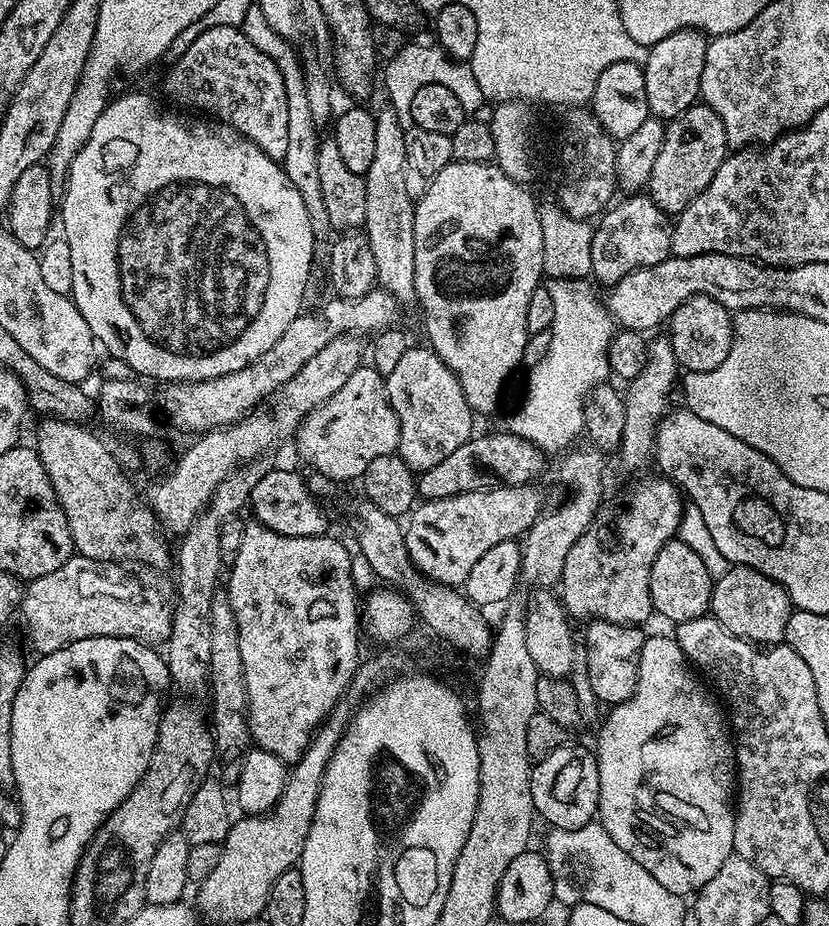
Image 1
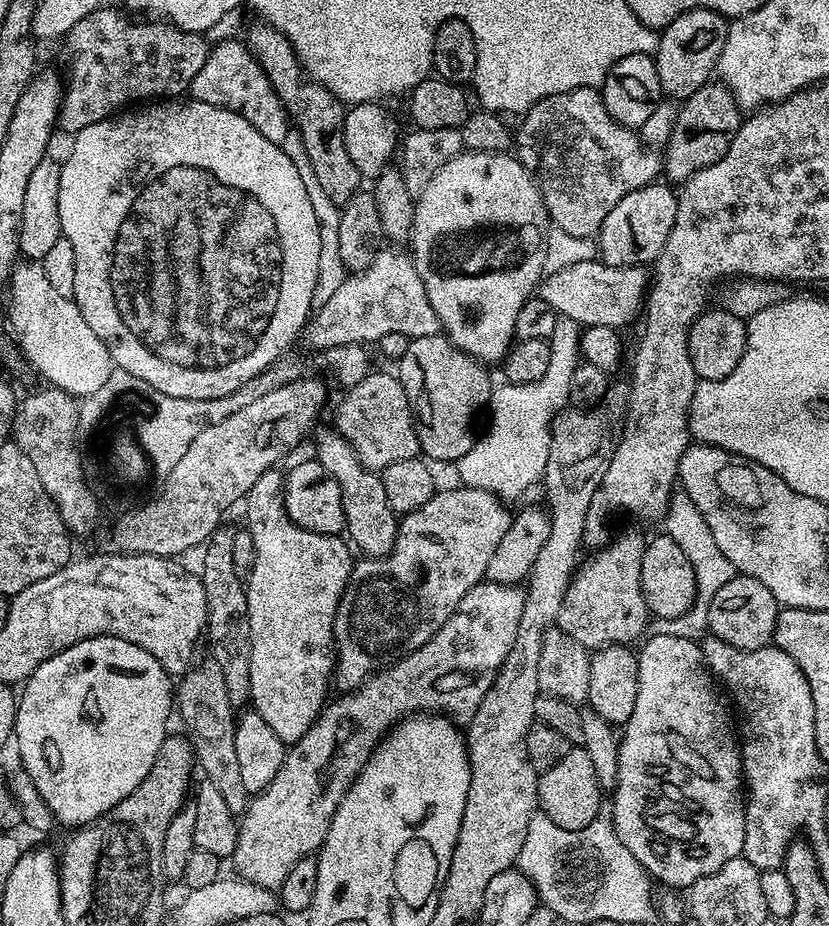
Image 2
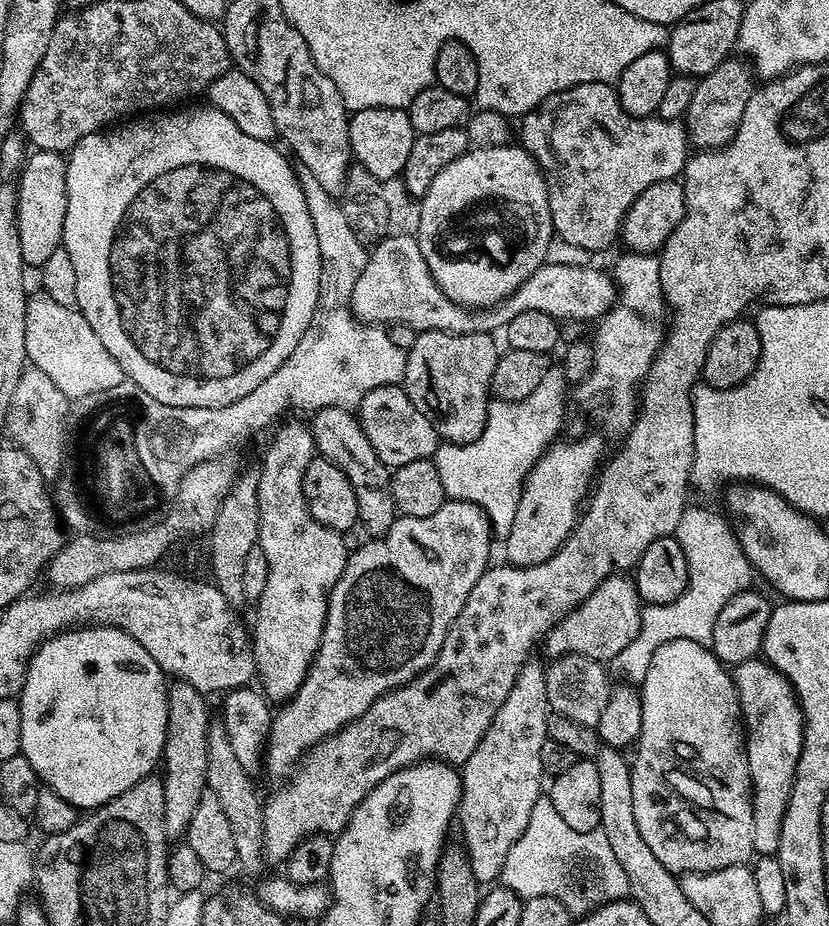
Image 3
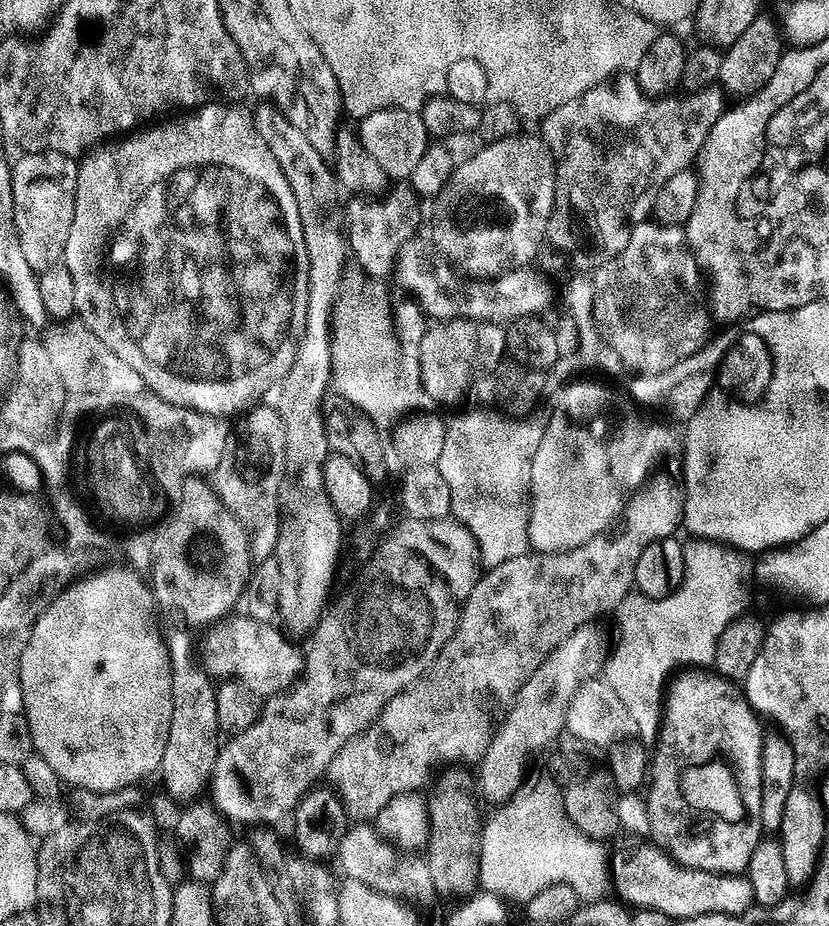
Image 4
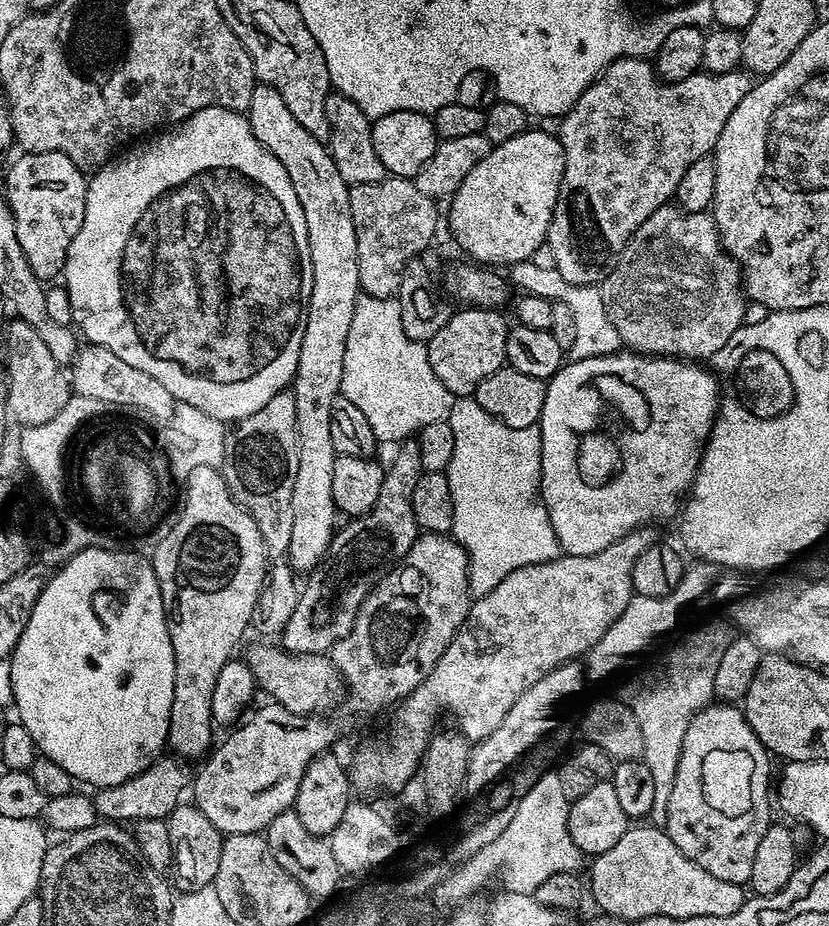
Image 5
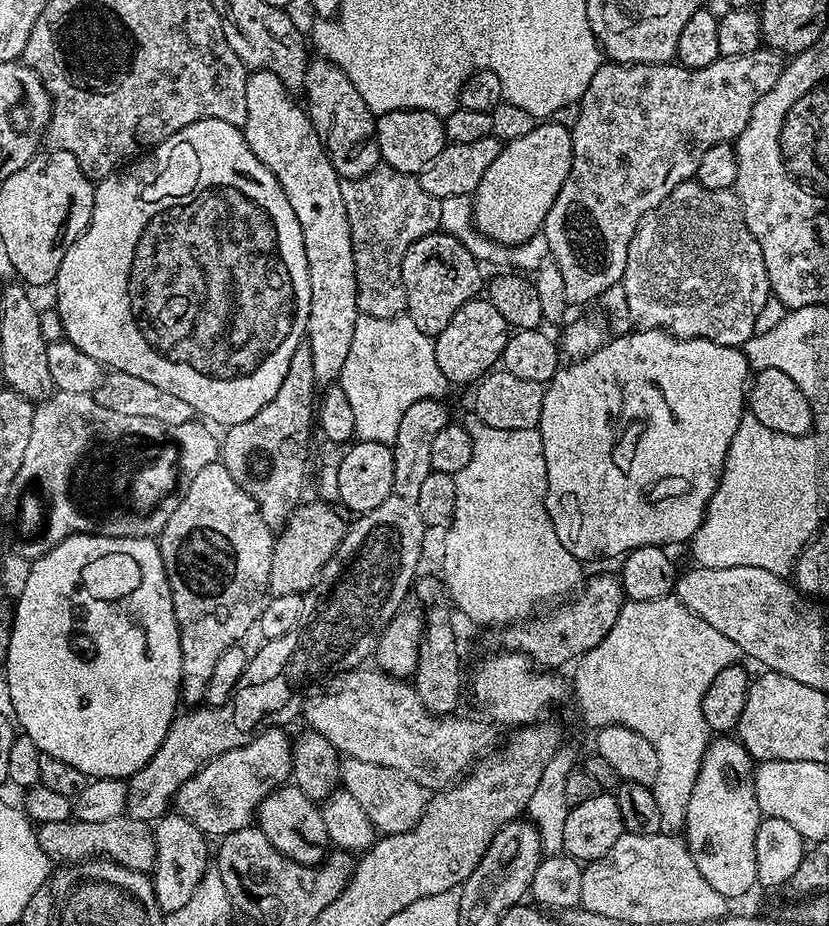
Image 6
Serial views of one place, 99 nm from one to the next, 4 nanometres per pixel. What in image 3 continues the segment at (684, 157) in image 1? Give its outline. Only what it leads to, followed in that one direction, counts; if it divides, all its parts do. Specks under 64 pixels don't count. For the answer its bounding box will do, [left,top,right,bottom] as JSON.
[682,58,754,150]

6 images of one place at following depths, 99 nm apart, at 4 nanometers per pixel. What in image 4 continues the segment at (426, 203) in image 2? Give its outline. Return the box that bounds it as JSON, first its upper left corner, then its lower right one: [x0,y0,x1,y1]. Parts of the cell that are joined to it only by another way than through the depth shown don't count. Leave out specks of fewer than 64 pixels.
[431,134,556,280]

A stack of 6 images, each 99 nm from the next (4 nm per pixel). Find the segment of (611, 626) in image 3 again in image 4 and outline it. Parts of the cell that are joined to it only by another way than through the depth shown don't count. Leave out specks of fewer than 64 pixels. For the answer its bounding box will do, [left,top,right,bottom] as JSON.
[478,623,610,802]

